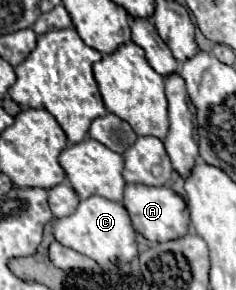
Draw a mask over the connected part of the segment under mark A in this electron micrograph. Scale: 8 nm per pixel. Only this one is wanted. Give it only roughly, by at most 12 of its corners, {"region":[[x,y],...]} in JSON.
{"region":[[126,184],[122,206],[138,234],[188,232],[188,208],[166,186]]}

